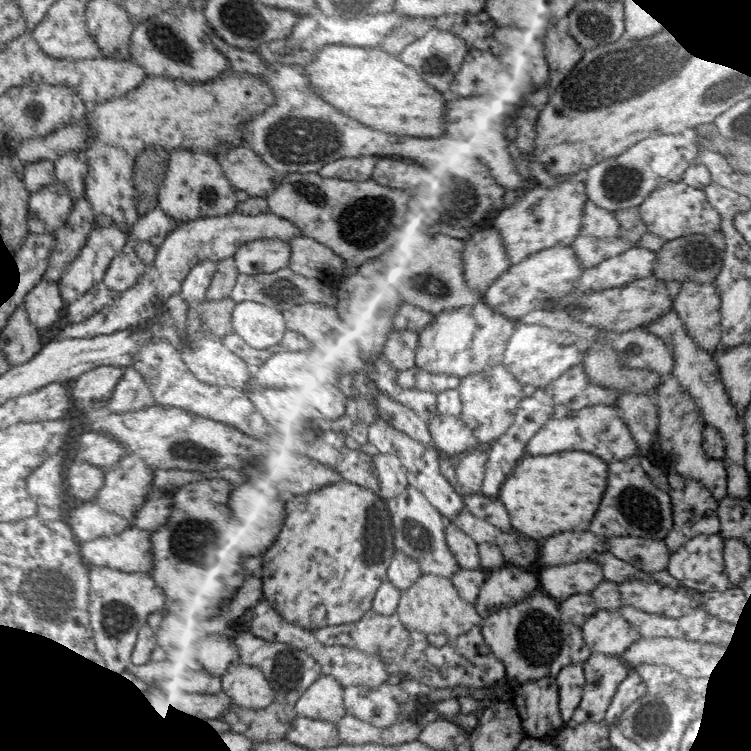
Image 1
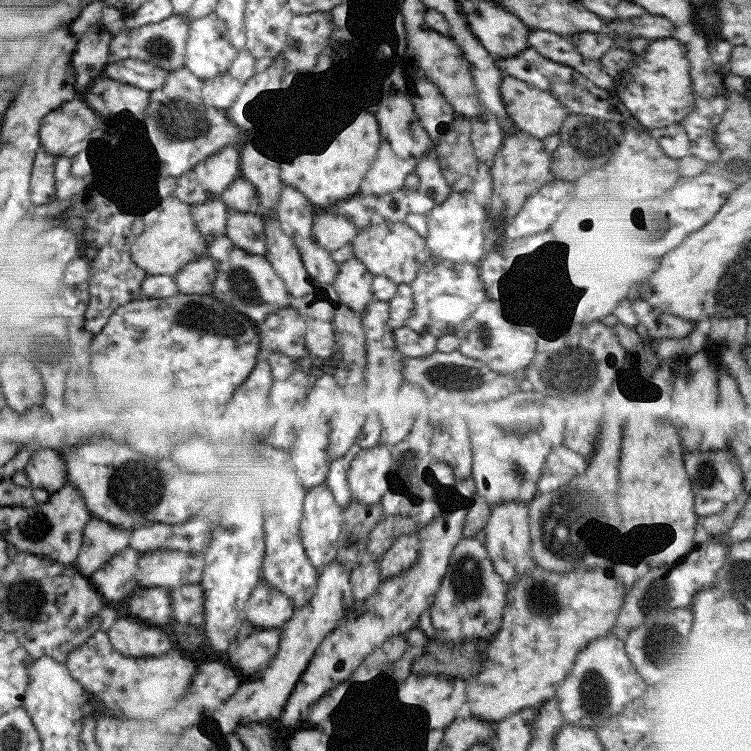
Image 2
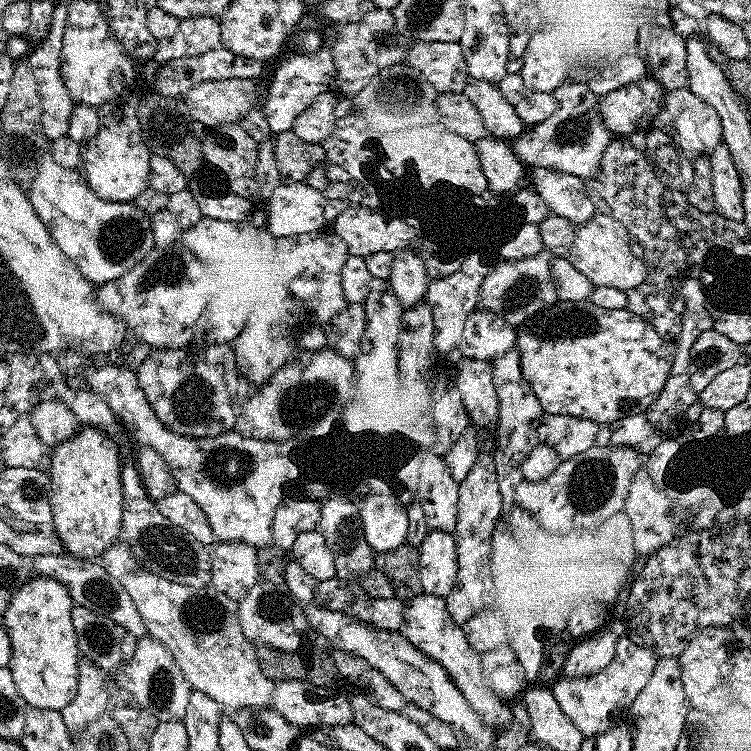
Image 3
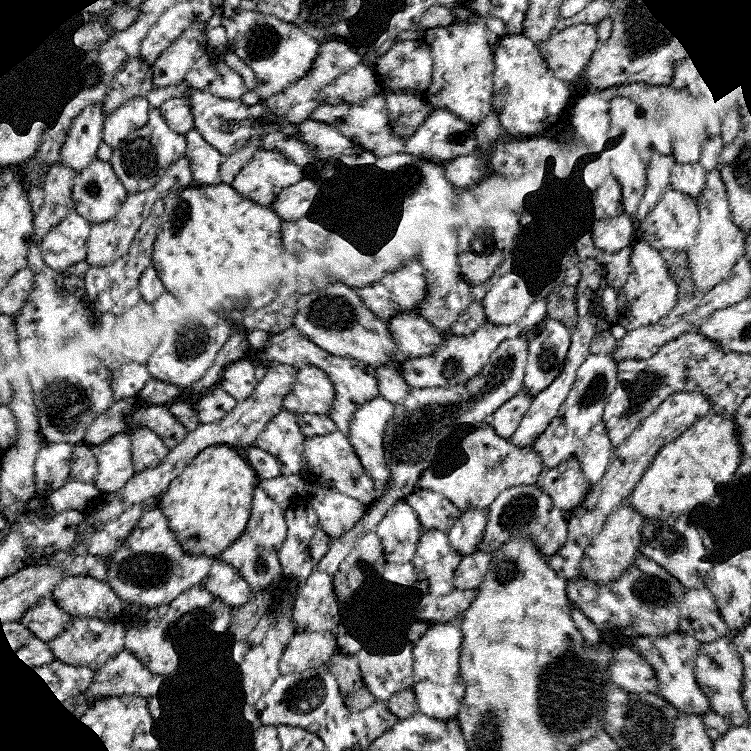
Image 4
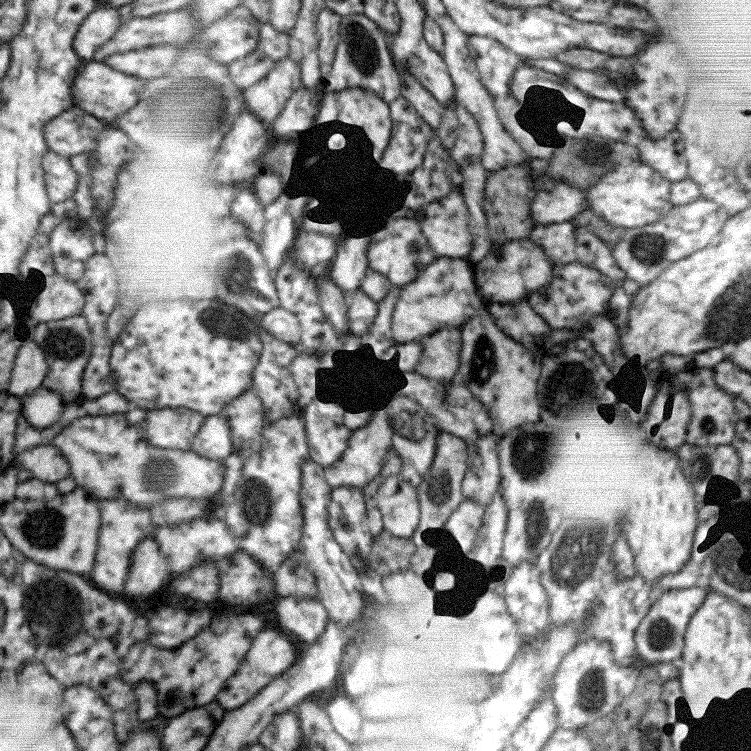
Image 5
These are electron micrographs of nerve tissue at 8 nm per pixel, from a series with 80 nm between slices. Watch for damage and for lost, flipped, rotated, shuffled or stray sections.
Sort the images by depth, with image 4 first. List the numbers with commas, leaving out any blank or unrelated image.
4, 5, 1, 2, 3

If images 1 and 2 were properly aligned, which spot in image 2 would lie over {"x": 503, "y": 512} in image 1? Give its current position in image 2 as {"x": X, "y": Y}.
{"x": 299, "y": 189}

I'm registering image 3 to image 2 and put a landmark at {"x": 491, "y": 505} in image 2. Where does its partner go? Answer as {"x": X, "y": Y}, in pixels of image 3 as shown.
{"x": 249, "y": 557}

